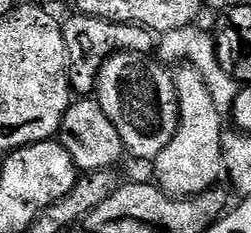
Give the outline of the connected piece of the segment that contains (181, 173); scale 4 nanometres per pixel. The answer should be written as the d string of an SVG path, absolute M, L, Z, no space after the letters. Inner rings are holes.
M191 67L177 69L180 70L175 70L174 80L176 94L180 96L180 123L166 151L156 156L154 181L171 197L202 197L206 193L213 192L221 184L226 173L224 167L225 114L214 103L214 95L210 95L210 87L199 71Z

